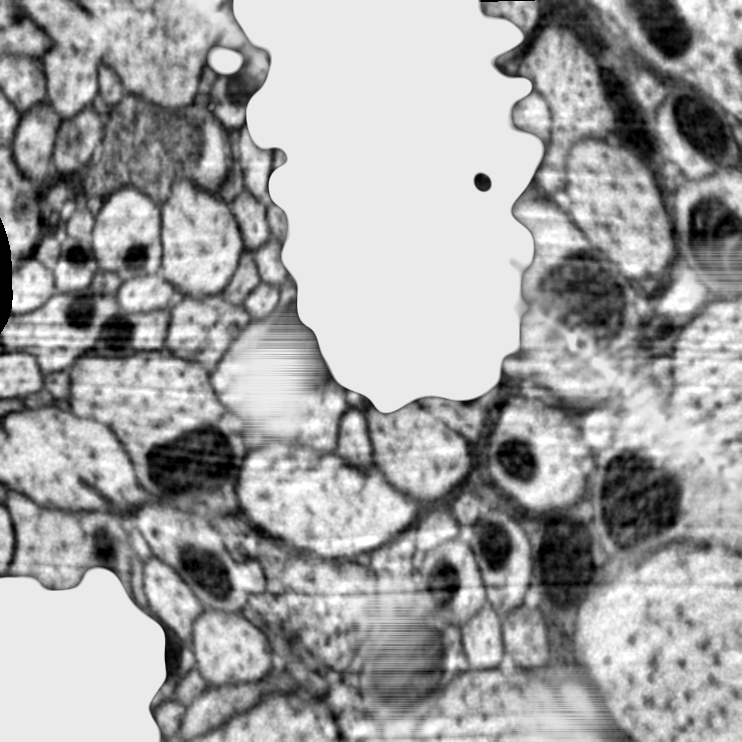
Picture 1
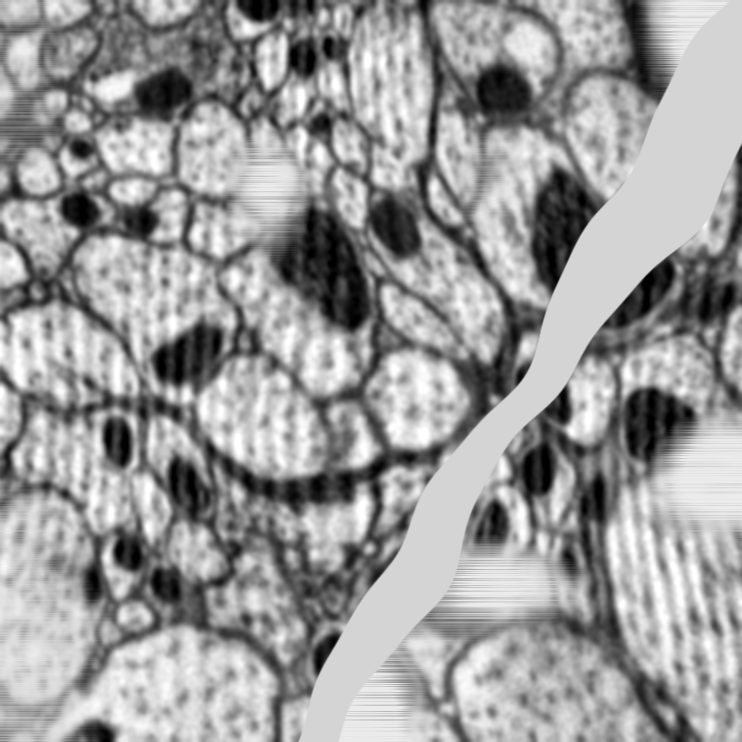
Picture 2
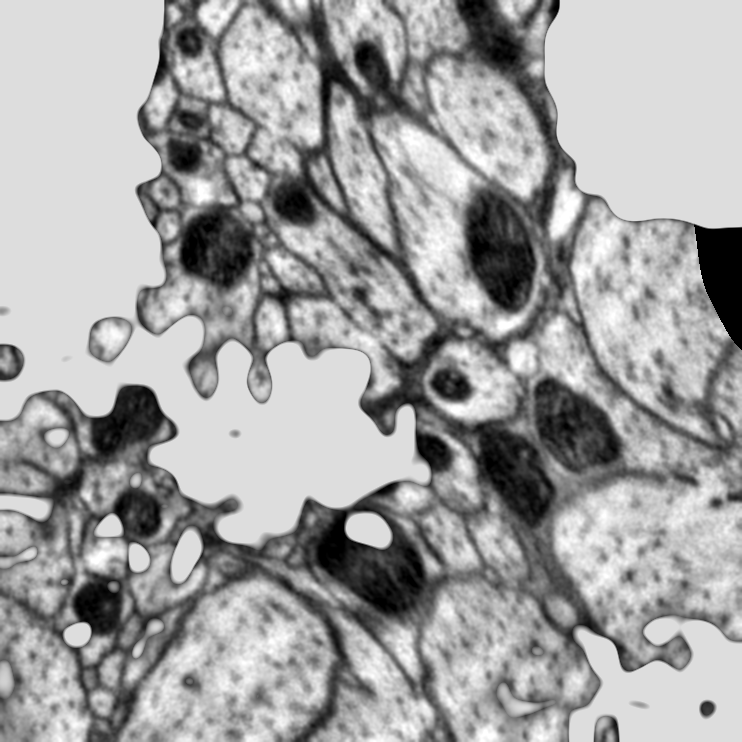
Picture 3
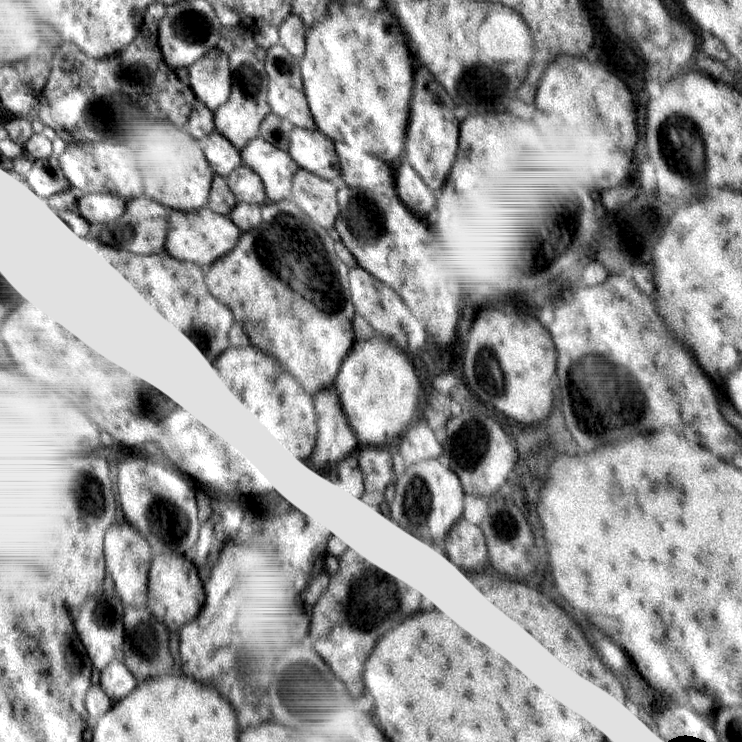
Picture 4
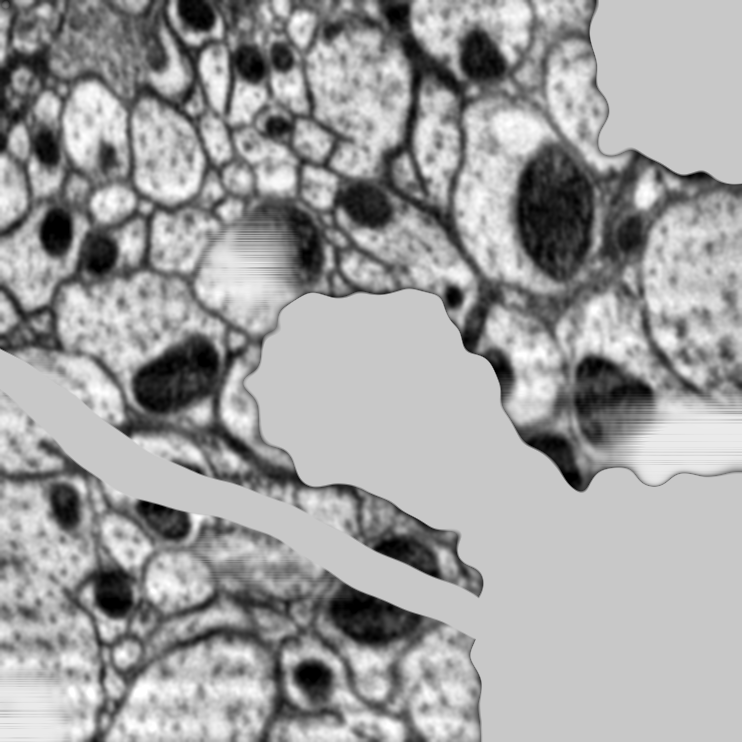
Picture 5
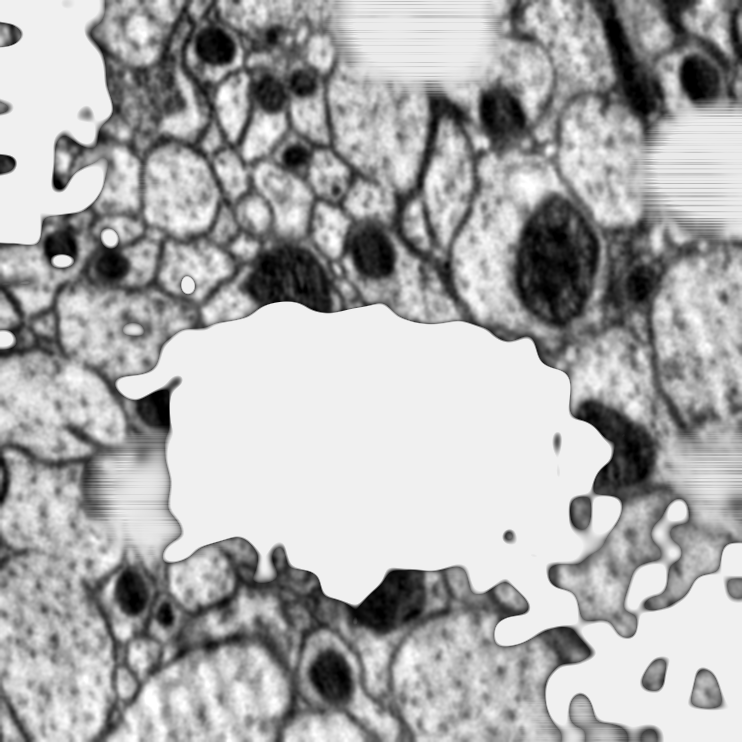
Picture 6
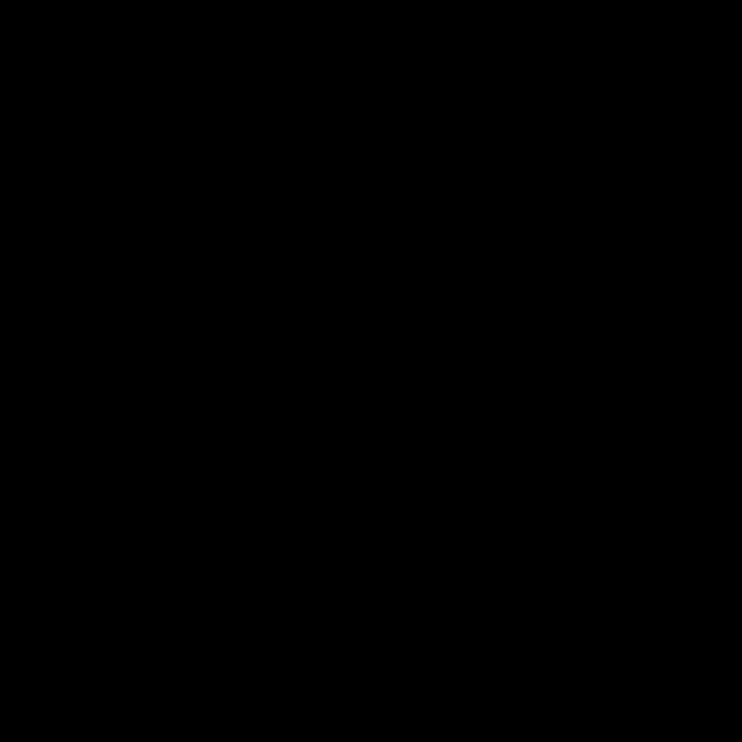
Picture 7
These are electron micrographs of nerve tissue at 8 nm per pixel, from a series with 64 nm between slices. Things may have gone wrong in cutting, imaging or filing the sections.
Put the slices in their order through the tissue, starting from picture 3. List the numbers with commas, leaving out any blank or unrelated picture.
3, 1, 5, 6, 2, 4

